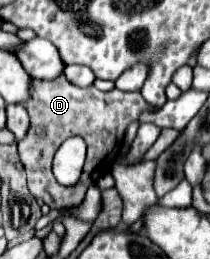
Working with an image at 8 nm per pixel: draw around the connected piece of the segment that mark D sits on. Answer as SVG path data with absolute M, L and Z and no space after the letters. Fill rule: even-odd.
M64 76L56 80L34 80L32 82L32 98L26 104L30 114L30 130L24 140L18 142L18 154L28 174L28 188L30 194L38 200L44 200L46 206L52 210L76 206L82 202L88 186L96 184L96 180L112 170L116 156L122 146L122 138L130 122L140 120L140 114L154 112L152 106L148 106L140 92L122 92L122 90L110 90L100 92L96 86L78 88L70 84ZM70 136L82 136L88 144L88 156L84 164L84 172L74 186L62 186L56 182L52 174L52 158L62 140Z

